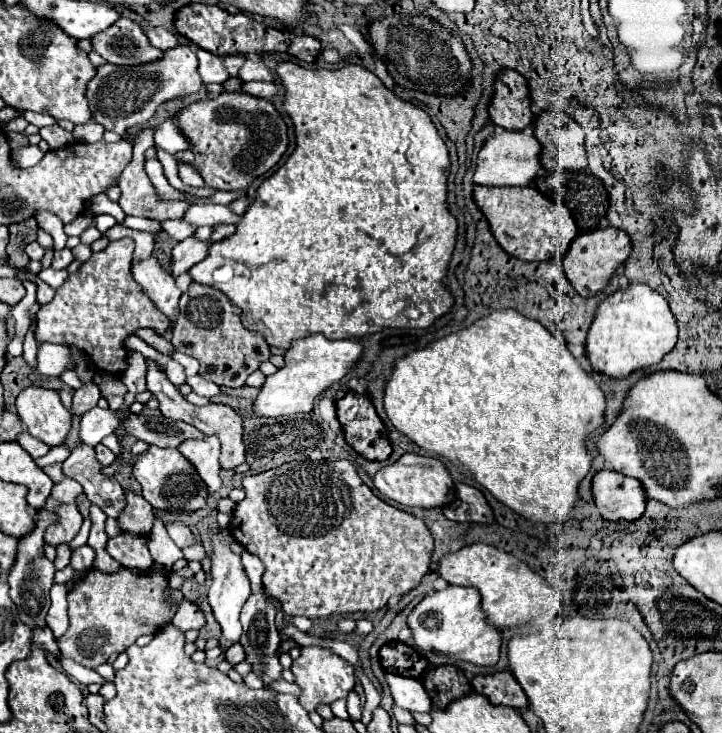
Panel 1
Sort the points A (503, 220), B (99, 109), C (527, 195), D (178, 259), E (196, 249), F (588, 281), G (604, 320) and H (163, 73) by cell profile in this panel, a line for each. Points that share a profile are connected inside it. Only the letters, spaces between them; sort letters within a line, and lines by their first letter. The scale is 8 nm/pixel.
A C
B H
D E
F
G

